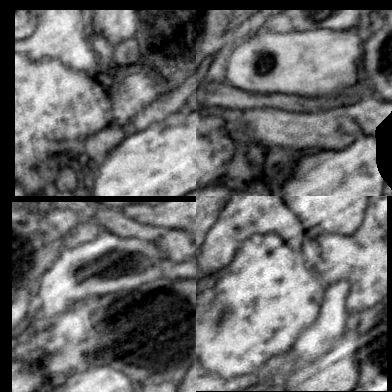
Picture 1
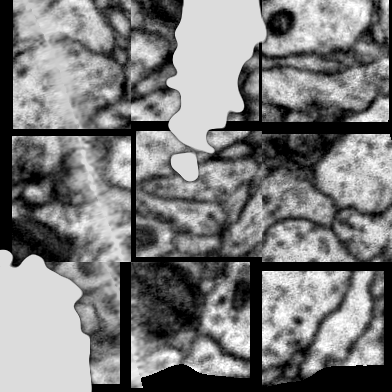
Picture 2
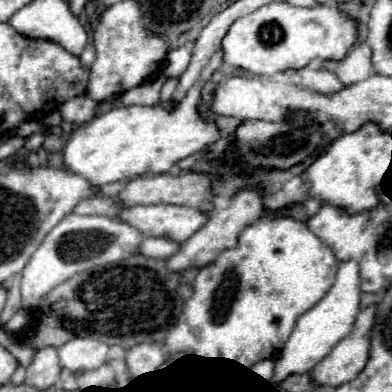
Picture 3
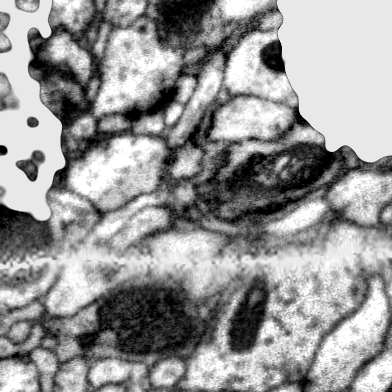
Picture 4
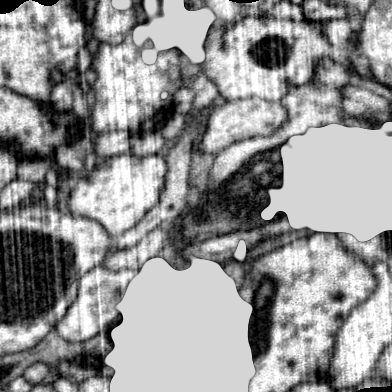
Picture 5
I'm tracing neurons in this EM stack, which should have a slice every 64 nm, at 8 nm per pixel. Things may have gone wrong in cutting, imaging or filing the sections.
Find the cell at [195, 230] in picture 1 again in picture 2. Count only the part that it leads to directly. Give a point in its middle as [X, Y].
[227, 182]

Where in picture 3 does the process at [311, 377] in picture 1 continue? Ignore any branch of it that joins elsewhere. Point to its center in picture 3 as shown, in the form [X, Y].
[350, 357]

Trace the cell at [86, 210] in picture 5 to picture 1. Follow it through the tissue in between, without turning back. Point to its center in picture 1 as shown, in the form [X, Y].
[181, 154]

